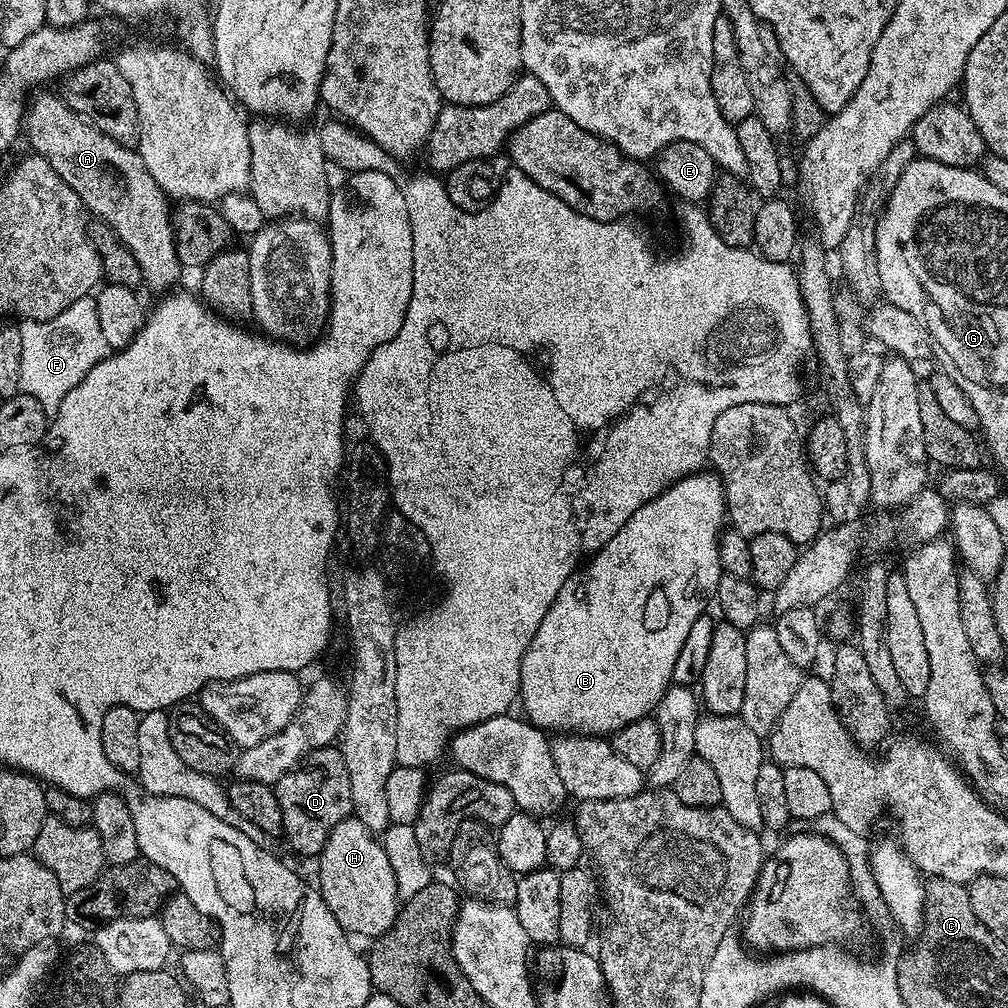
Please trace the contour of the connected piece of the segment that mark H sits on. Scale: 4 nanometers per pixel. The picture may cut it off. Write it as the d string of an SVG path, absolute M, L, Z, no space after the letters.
M355 814L338 822L338 826L330 830L330 838L326 838L326 846L320 851L318 863L318 891L326 906L330 906L330 914L338 918L345 932L353 937L375 938L390 930L402 903L398 882L395 881L395 871L390 866L390 859L387 858L381 841L366 830L362 822L358 822Z

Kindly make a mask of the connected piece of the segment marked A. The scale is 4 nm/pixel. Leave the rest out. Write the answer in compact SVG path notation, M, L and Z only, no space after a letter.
M42 90L36 94L38 96L33 95L24 113L22 132L26 140L28 136L28 144L32 147L29 149L35 155L46 158L46 162L54 166L58 178L62 178L62 182L66 182L66 186L70 186L70 190L78 194L85 209L95 219L110 226L114 234L118 234L126 250L130 250L134 262L138 262L138 270L142 270L142 281L145 285L149 284L154 291L160 292L159 294L175 289L179 285L176 283L180 280L182 265L176 253L176 243L172 233L174 212L171 207L168 209L169 197L160 189L158 182L150 178L136 148L127 148L114 142L114 138L102 134L102 130L95 128L91 120L85 120L73 108L68 107L57 93L55 96L48 91L52 90Z

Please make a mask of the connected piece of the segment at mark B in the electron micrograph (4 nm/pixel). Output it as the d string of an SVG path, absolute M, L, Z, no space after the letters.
M701 470L693 472L692 475L682 478L676 484L671 484L660 496L656 496L650 502L646 502L646 506L642 506L638 510L634 510L630 522L626 522L626 526L622 526L622 530L618 534L614 534L614 538L610 538L610 542L606 542L606 546L602 546L602 550L598 550L595 556L591 557L583 566L576 569L576 572L566 582L566 586L562 586L562 590L558 590L558 598L550 606L550 610L546 610L546 618L542 618L542 626L538 626L538 634L534 634L534 638L530 642L530 646L526 650L526 654L522 658L522 666L520 667L520 695L519 703L524 703L523 715L527 717L531 723L535 724L541 730L547 730L552 734L583 734L585 736L598 736L601 738L611 737L613 732L622 730L624 726L630 722L638 722L645 719L649 714L655 713L656 704L662 698L662 694L672 684L672 675L674 674L674 661L678 659L678 654L682 651L682 642L686 642L687 636L690 634L690 626L694 626L694 622L698 622L698 618L705 615L704 608L715 597L716 587L722 575L720 566L720 534L726 524L726 509L724 496L724 483L712 470Z

